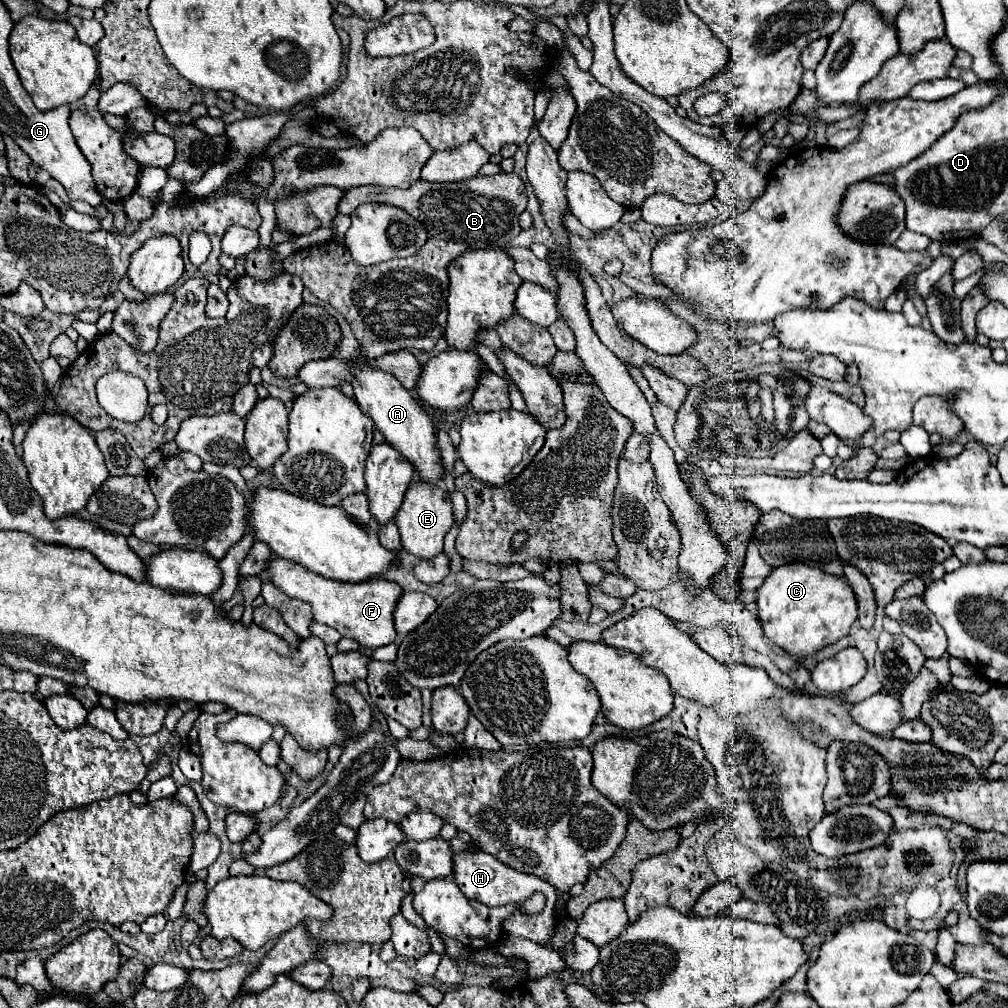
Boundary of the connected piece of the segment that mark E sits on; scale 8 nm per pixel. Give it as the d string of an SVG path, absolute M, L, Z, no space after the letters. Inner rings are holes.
M412 483L404 495L404 503L398 509L394 523L398 525L400 537L402 537L402 549L408 551L410 555L418 559L434 559L438 553L442 553L444 547L444 537L448 529L454 523L452 517L452 503L448 491L444 491L438 485L428 485L428 483Z

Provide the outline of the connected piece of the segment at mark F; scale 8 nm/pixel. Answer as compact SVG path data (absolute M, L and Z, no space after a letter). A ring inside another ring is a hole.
M280 557L270 561L268 573L270 573L270 581L276 587L280 587L286 595L294 599L310 603L314 617L318 617L318 623L336 629L342 637L356 639L362 647L370 647L370 649L378 649L382 645L396 641L392 613L402 595L402 587L398 583L382 577L370 579L368 583L336 583L334 579L324 579L322 575L316 575L314 571L300 567L298 563Z

